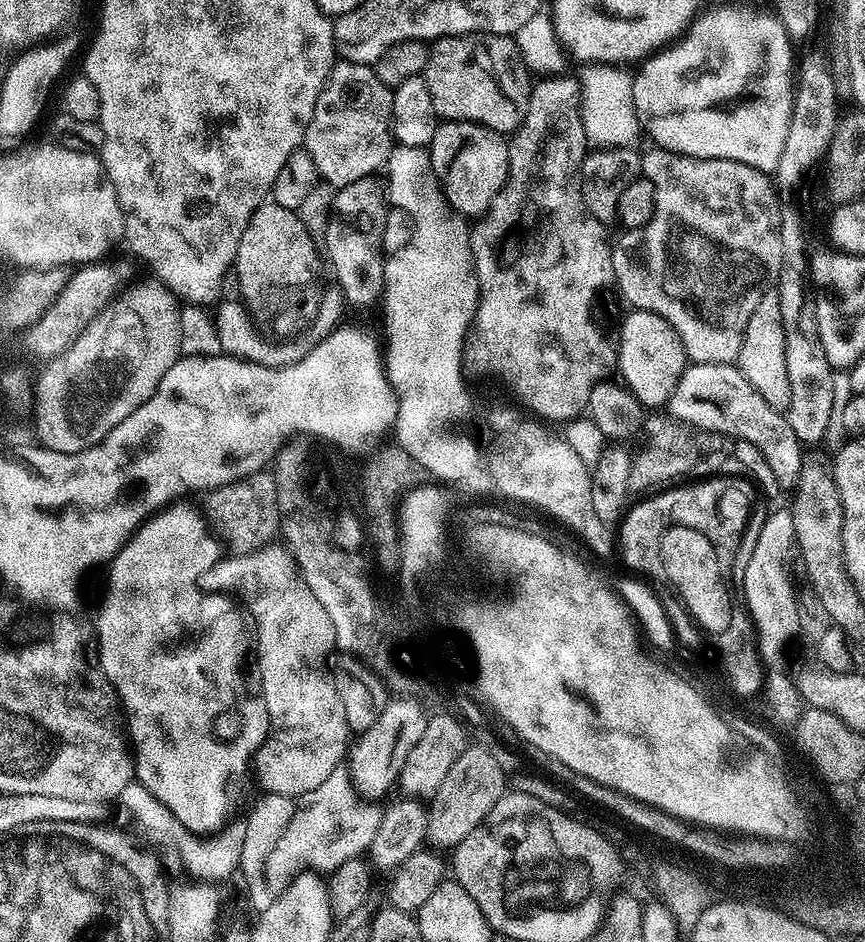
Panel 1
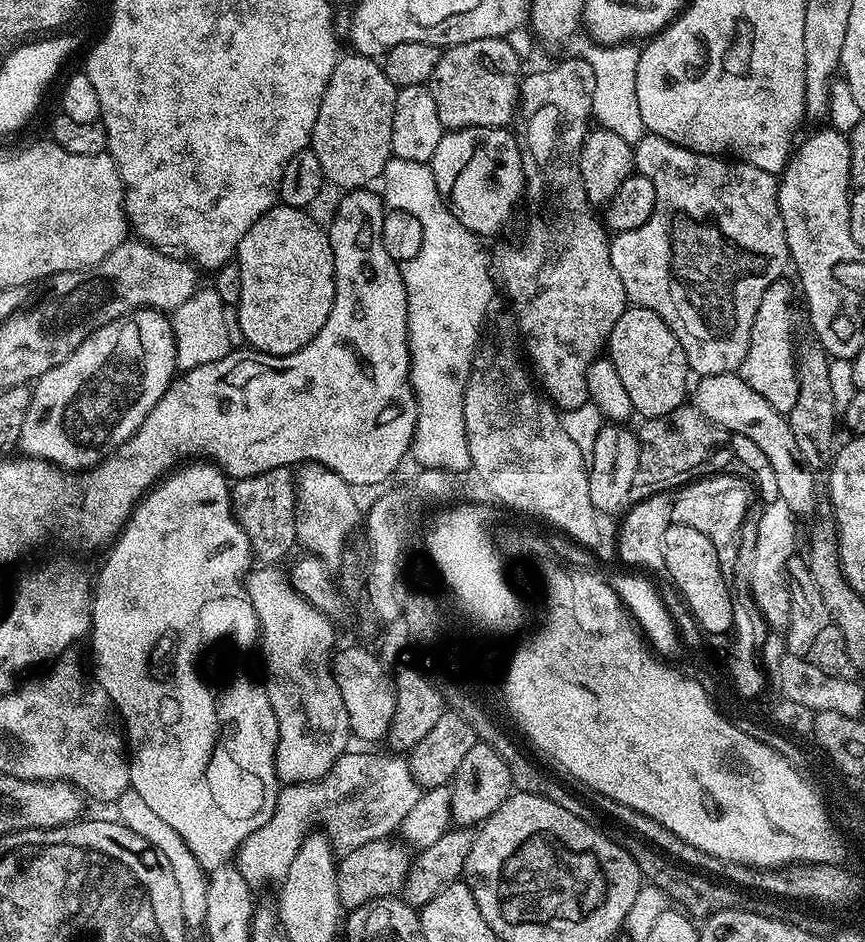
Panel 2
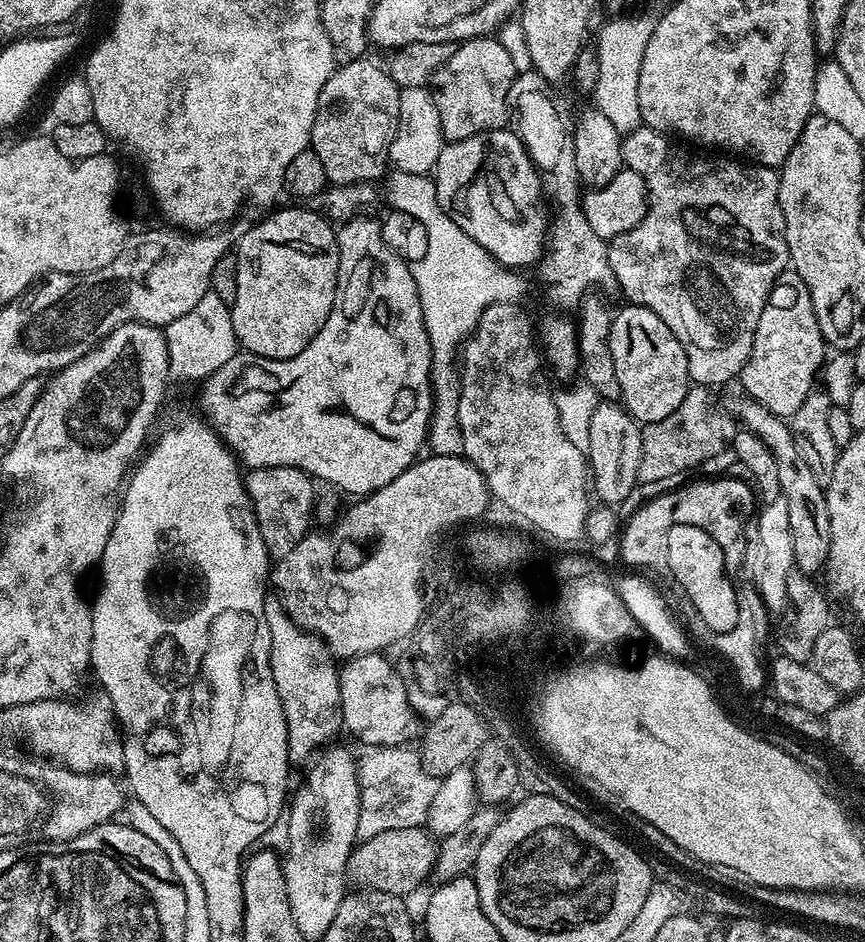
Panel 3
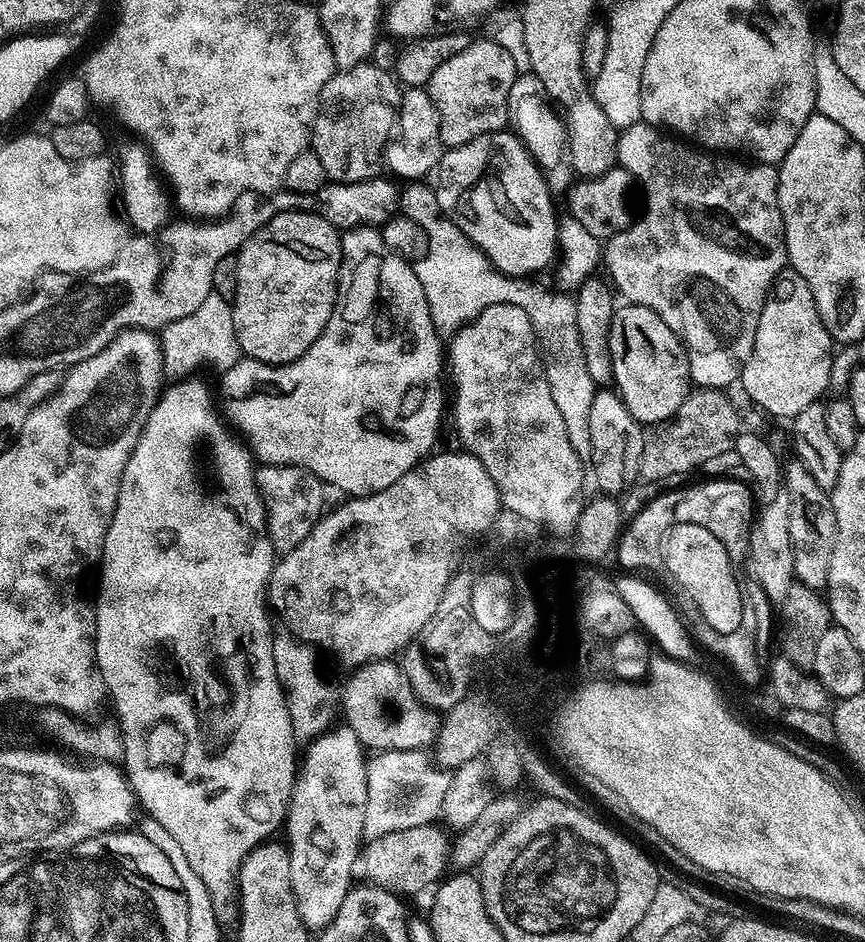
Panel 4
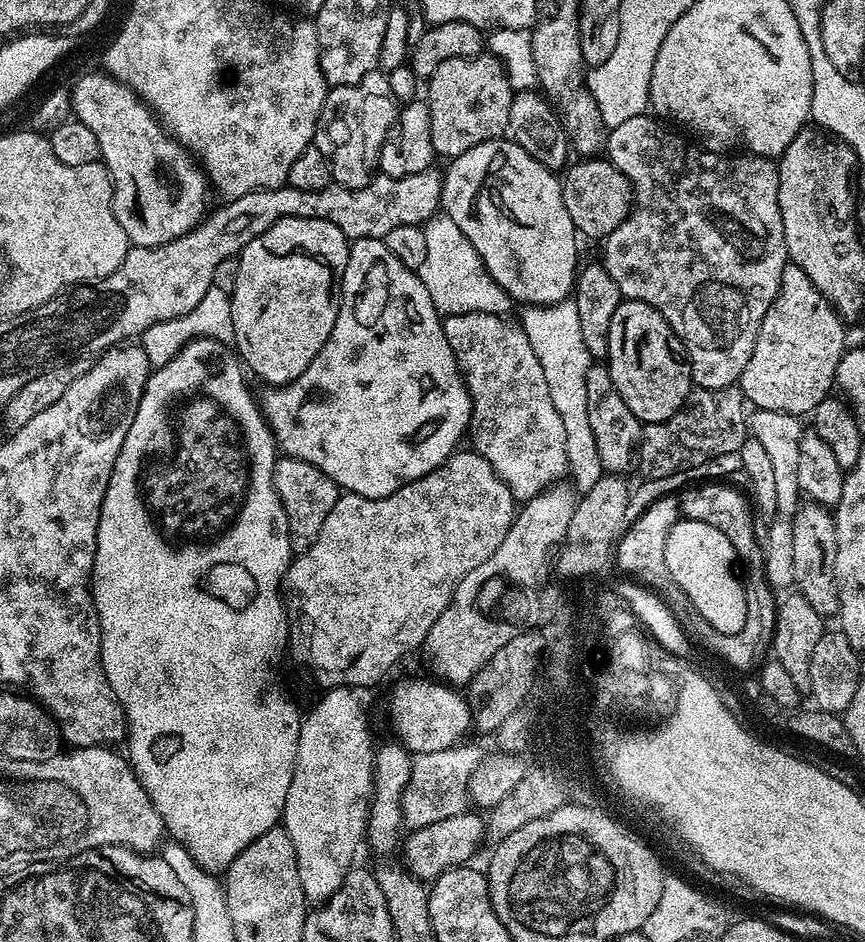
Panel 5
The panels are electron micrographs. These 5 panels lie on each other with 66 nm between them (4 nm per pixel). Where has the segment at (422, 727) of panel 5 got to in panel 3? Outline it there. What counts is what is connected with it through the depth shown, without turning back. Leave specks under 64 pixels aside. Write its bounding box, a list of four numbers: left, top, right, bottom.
[340,652,422,748]

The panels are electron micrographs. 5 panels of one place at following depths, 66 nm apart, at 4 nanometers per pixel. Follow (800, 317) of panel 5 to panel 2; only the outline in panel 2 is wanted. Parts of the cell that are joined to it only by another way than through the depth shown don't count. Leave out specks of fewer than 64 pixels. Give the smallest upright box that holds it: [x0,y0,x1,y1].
[738,278,798,414]

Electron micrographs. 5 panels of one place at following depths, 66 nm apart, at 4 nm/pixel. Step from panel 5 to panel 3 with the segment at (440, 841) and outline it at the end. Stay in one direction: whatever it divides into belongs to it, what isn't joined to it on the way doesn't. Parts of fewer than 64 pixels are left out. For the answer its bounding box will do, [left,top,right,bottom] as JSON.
[347,826,437,898]

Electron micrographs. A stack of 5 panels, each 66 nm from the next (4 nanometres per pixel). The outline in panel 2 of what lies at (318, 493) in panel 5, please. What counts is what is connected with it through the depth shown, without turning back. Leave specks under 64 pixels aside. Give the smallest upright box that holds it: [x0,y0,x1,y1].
[238,468,298,566]

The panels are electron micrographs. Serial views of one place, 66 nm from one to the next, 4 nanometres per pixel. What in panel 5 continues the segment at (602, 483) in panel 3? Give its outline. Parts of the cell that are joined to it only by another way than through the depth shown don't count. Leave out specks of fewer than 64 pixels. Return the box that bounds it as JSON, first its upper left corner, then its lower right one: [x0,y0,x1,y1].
[586,362,642,474]

